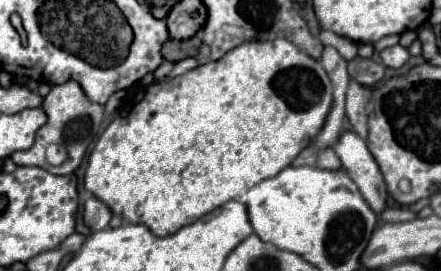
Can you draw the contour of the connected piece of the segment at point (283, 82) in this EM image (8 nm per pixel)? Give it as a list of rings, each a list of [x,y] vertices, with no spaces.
[[[276,38],[276,40],[268,40],[268,42],[250,40],[250,42],[236,46],[232,52],[228,52],[218,62],[202,64],[202,66],[186,72],[184,76],[178,76],[176,84],[154,82],[146,90],[140,91],[122,104],[120,109],[128,109],[128,113],[118,112],[116,120],[112,120],[110,126],[102,132],[92,154],[89,154],[84,174],[84,188],[88,192],[87,196],[94,194],[112,210],[112,214],[122,218],[120,226],[122,224],[134,224],[134,226],[142,224],[154,236],[170,236],[176,230],[180,230],[182,226],[192,224],[200,216],[216,210],[220,204],[224,204],[228,200],[238,200],[248,188],[252,188],[252,184],[258,184],[260,180],[266,180],[268,176],[276,176],[276,172],[280,172],[280,168],[290,166],[292,160],[316,138],[330,106],[332,106],[332,84],[318,60],[310,58],[306,52],[302,52],[298,46],[294,46],[292,42],[288,42],[284,38]]]

